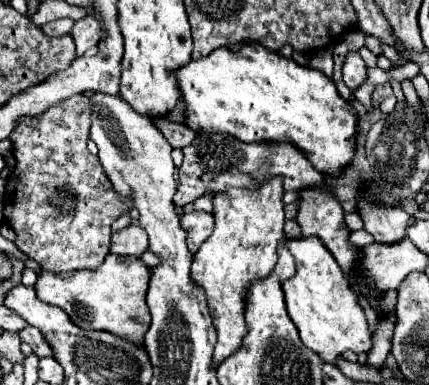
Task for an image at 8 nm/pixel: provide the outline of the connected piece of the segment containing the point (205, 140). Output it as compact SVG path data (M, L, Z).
M201 132L201 134L197 134L197 138L191 146L183 148L183 154L185 154L185 160L179 170L179 186L177 186L177 194L173 198L177 206L185 206L185 204L193 202L207 190L217 194L217 192L225 192L229 186L249 188L249 186L255 186L257 180L269 180L271 176L279 176L279 174L285 176L285 182L283 182L285 190L299 192L299 190L305 190L311 186L325 184L323 174L313 168L313 164L307 160L307 156L299 148L295 148L287 142L281 142L275 146L269 146L267 142L245 144L233 136Z

